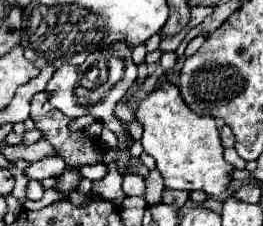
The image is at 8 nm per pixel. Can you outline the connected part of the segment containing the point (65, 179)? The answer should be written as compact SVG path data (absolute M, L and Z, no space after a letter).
M41 91L41 93L37 93L37 95L31 99L31 119L33 119L33 123L35 123L35 129L39 129L39 131L43 133L43 139L47 139L47 141L53 145L55 155L61 157L61 159L67 163L67 169L65 169L61 175L55 177L55 179L57 179L55 191L59 191L61 195L69 195L69 193L77 191L77 187L79 187L79 183L81 183L81 179L83 179L83 175L79 173L79 167L83 167L83 165L95 165L95 163L101 163L101 161L103 161L105 149L103 149L101 139L99 139L99 137L89 139L89 137L85 135L85 131L71 131L71 129L69 129L69 123L71 123L73 119L69 119L67 115L61 115L61 111L57 111L57 109L49 103L49 93L47 93L47 91Z

